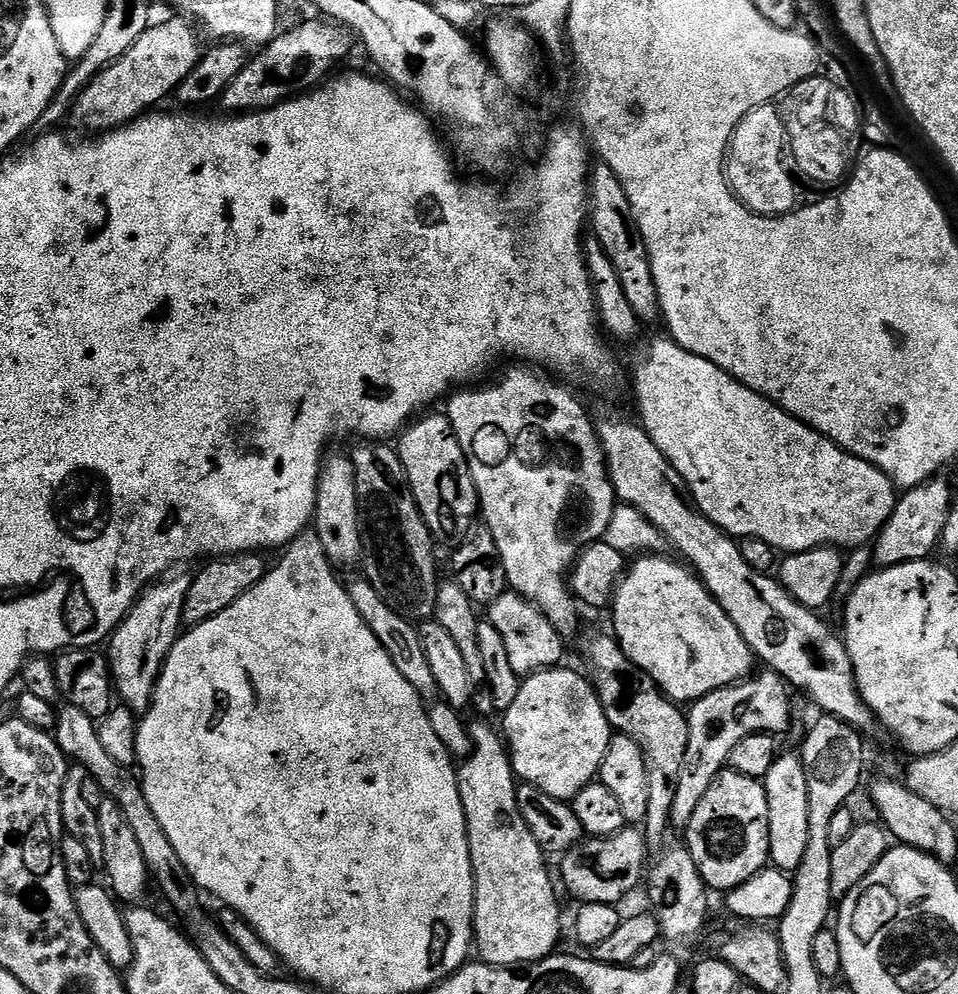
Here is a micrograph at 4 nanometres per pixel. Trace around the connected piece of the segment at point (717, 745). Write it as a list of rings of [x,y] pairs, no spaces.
[[[771,670],[761,673],[761,676],[753,675],[728,688],[714,690],[687,709],[690,742],[686,742],[686,754],[682,758],[682,771],[678,777],[678,791],[674,793],[674,810],[670,812],[673,829],[687,829],[690,818],[694,818],[694,810],[698,810],[698,802],[706,798],[706,790],[710,790],[721,772],[728,768],[730,750],[734,750],[734,746],[738,746],[742,738],[750,738],[759,732],[781,734],[780,732],[789,731],[793,723],[792,704],[788,701],[789,685]]]

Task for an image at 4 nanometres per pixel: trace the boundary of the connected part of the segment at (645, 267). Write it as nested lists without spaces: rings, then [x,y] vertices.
[[[603,162],[591,165],[588,174],[588,199],[590,201],[590,232],[606,250],[606,258],[614,265],[614,271],[622,282],[622,290],[638,314],[641,325],[648,326],[661,319],[658,286],[654,286],[654,270],[650,270],[650,254],[646,250],[646,242],[638,230],[638,222],[632,213],[630,198],[626,198],[626,190],[622,190],[622,182],[618,182],[618,174],[610,170]]]

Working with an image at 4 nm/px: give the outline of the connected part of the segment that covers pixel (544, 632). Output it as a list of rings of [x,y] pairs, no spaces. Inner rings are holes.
[[[507,591],[498,598],[498,602],[487,605],[487,623],[502,634],[502,642],[506,645],[506,654],[510,654],[510,666],[514,674],[522,678],[532,676],[535,672],[545,672],[548,668],[558,668],[565,663],[565,637],[558,634],[558,630],[534,607],[531,602],[514,591]]]

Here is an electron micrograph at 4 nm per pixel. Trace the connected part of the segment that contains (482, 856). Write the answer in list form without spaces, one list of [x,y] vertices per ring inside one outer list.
[[[480,722],[484,724],[472,724],[468,729],[468,733],[470,734],[470,738],[472,739],[472,752],[468,756],[468,759],[463,761],[459,765],[458,775],[460,777],[460,797],[462,798],[462,810],[466,814],[466,826],[468,827],[468,845],[470,846],[470,858],[472,859],[472,869],[474,870],[474,878],[476,879],[476,918],[474,921],[474,948],[478,953],[480,951],[479,959],[483,961],[483,963],[494,967],[494,968],[516,968],[517,966],[527,966],[530,964],[537,964],[539,960],[544,960],[547,956],[553,955],[557,951],[556,943],[560,940],[560,900],[556,897],[556,888],[557,885],[554,883],[554,876],[548,873],[548,864],[546,861],[546,853],[540,849],[538,846],[538,842],[534,842],[534,834],[530,834],[530,826],[526,826],[526,822],[522,822],[522,814],[518,814],[518,798],[516,797],[516,790],[518,787],[518,777],[515,772],[512,770],[512,757],[510,755],[509,745],[506,743],[505,737],[501,735],[499,731],[496,732],[494,729],[488,725],[488,722]]]

